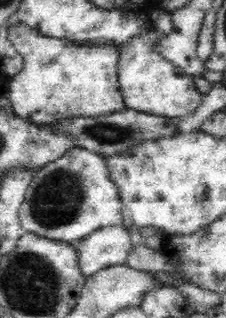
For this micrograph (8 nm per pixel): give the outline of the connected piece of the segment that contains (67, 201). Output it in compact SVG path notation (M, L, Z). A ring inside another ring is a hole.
M72 146L31 174L19 218L25 231L68 243L94 230L120 226L123 205L120 188L112 177L110 159Z

